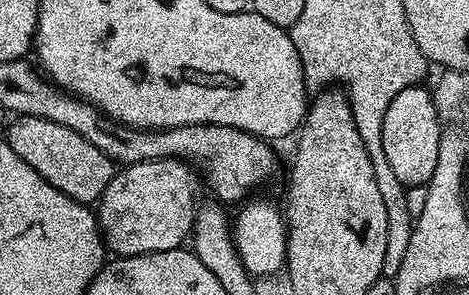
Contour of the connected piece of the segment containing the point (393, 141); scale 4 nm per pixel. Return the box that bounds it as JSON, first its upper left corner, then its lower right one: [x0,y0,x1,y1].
[384,84,442,188]

